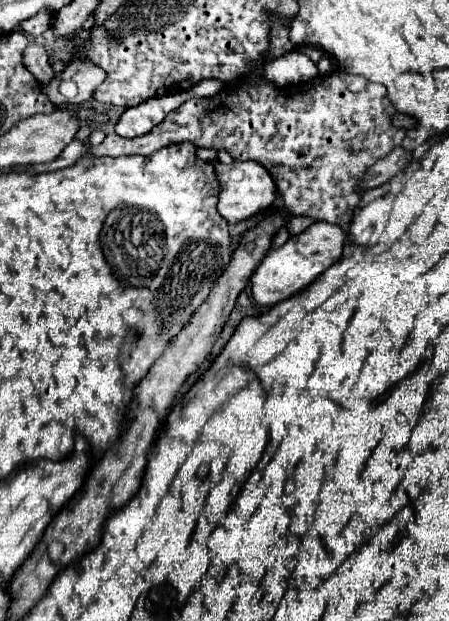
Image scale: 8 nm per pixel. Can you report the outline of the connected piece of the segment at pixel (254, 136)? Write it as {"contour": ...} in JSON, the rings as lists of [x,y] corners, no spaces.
{"contour":[[[270,17],[272,27],[270,27],[270,45],[266,53],[260,57],[258,65],[254,65],[244,77],[226,83],[226,87],[214,95],[214,97],[196,97],[188,99],[182,103],[178,109],[168,113],[168,117],[156,125],[150,133],[134,137],[134,139],[124,139],[116,133],[108,133],[106,139],[96,147],[90,149],[86,147],[84,141],[74,139],[58,157],[58,161],[52,161],[50,165],[33,165],[30,167],[35,173],[58,171],[64,167],[76,165],[84,155],[96,155],[96,157],[120,157],[120,155],[150,155],[156,153],[168,145],[174,143],[192,143],[196,147],[210,147],[216,151],[228,151],[236,161],[256,161],[268,169],[272,179],[278,185],[278,191],[284,199],[286,209],[290,215],[304,215],[314,221],[326,221],[340,225],[342,229],[348,229],[352,223],[354,209],[360,205],[362,195],[366,189],[362,189],[364,173],[368,167],[372,167],[376,161],[388,157],[394,147],[398,147],[406,135],[402,127],[396,127],[392,123],[394,119],[394,105],[388,99],[388,93],[382,85],[366,81],[362,76],[332,73],[326,80],[326,86],[320,84],[314,88],[312,83],[308,85],[290,85],[290,87],[278,87],[262,77],[264,63],[270,63],[290,51],[294,51],[294,45],[290,41],[290,25],[292,21],[282,21],[278,17]]]}

